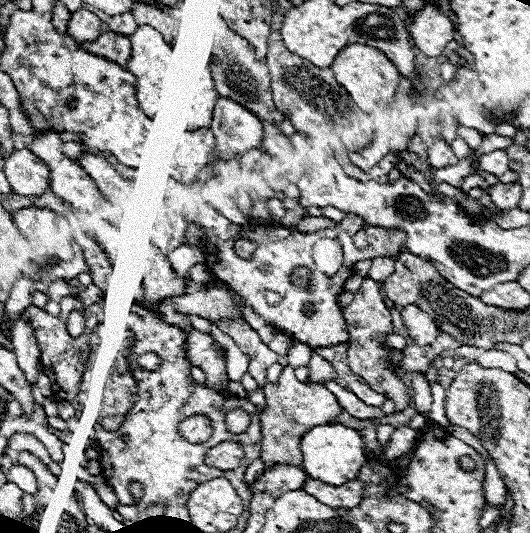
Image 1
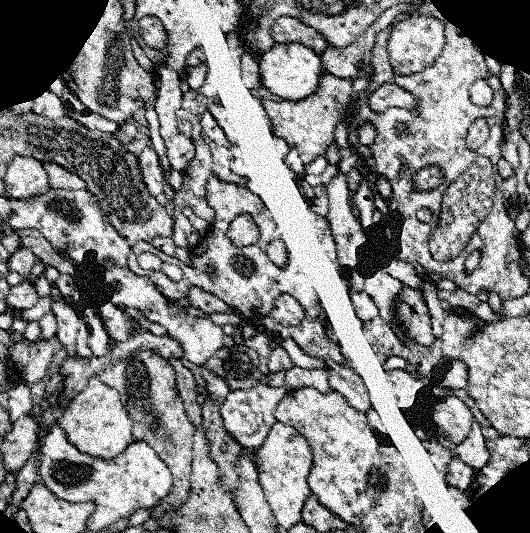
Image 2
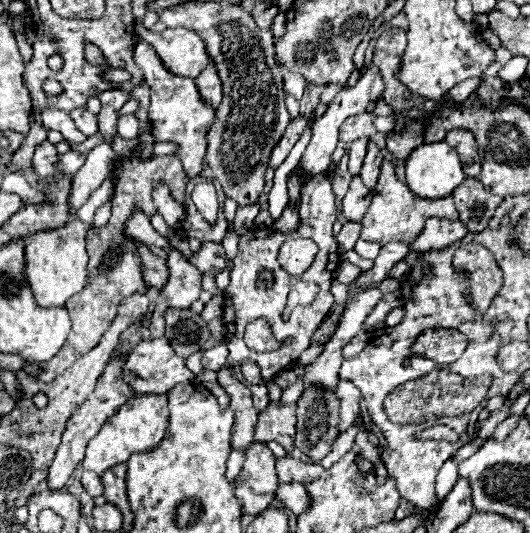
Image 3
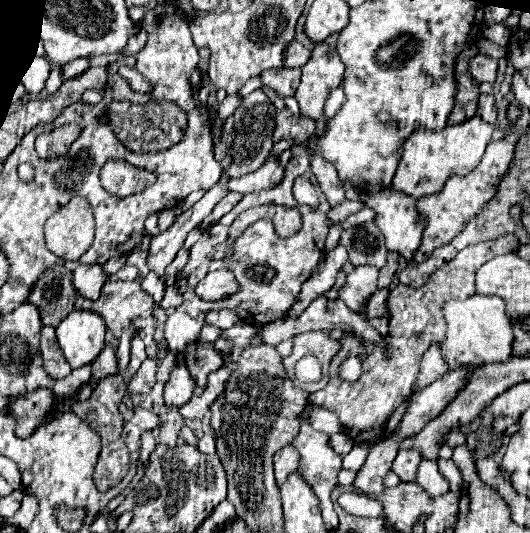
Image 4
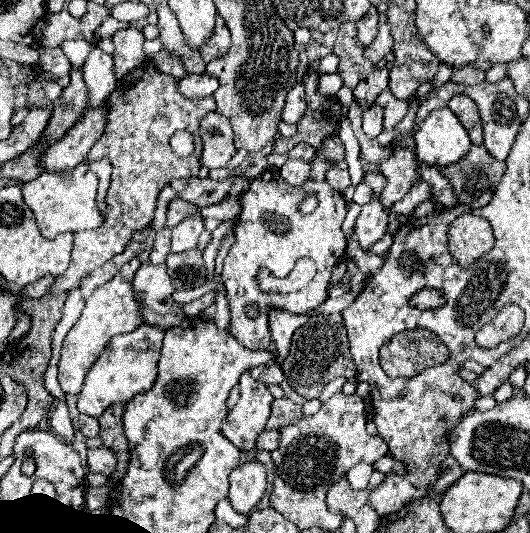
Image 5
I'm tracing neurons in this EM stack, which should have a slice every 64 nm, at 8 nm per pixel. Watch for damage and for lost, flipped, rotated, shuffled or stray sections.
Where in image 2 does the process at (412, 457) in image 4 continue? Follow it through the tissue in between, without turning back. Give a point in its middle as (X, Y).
(25, 295)

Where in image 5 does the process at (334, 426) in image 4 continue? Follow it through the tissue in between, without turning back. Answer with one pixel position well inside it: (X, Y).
(192, 87)

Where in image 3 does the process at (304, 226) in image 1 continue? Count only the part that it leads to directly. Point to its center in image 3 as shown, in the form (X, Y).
(211, 260)

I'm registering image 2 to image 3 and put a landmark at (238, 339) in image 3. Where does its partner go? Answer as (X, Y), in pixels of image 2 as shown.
(278, 331)

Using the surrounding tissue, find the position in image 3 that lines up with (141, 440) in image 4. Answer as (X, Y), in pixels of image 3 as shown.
(364, 80)

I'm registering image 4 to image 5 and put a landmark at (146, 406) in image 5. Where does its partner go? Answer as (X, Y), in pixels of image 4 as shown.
(424, 114)

